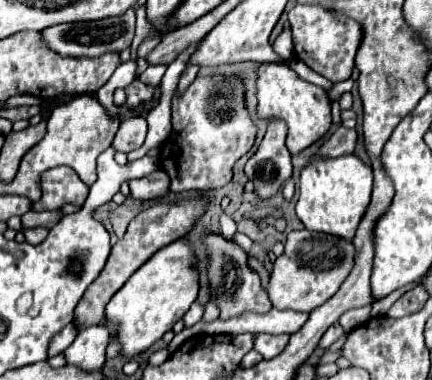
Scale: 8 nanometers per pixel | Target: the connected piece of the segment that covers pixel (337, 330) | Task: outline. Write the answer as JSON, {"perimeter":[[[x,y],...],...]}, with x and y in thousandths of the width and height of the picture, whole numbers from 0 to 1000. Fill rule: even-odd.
{"perimeter":[[[771,853],[752,879],[748,879],[748,889],[743,889],[743,900],[738,900],[738,911],[748,916],[748,921],[757,921],[785,884],[794,879],[794,863],[785,858],[785,853]]]}

